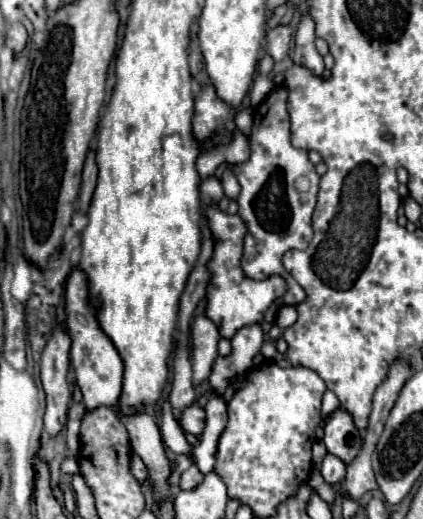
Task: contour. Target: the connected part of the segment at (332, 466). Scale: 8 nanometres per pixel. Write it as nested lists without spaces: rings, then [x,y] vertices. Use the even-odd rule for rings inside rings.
[[[326,455],[324,463],[320,467],[320,473],[322,473],[326,483],[338,485],[344,479],[344,475],[346,475],[346,463],[338,461],[338,457],[334,457],[334,455]]]

